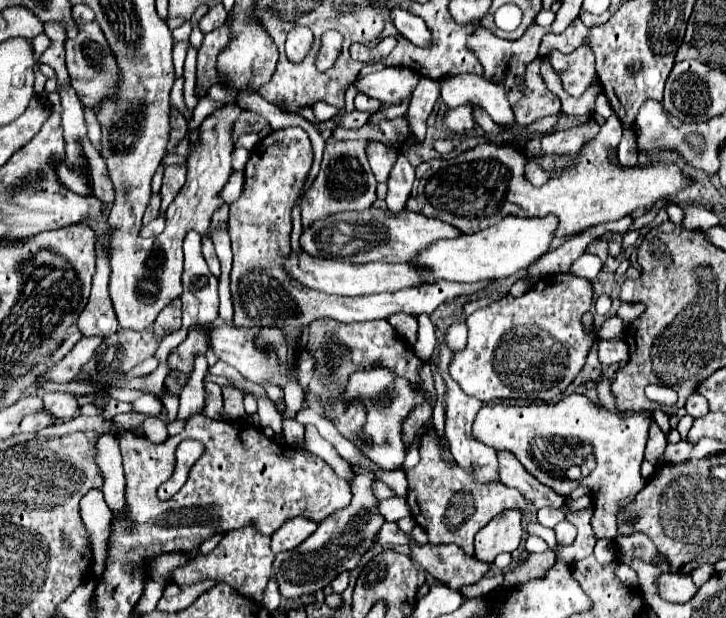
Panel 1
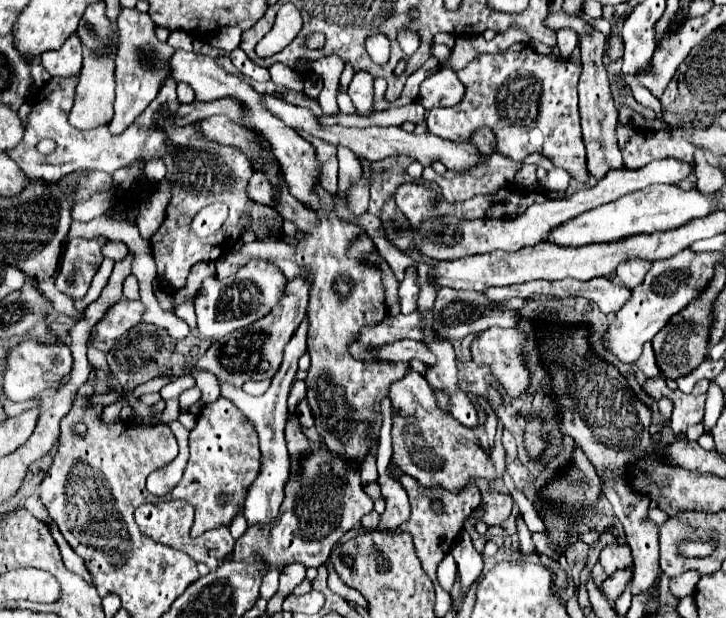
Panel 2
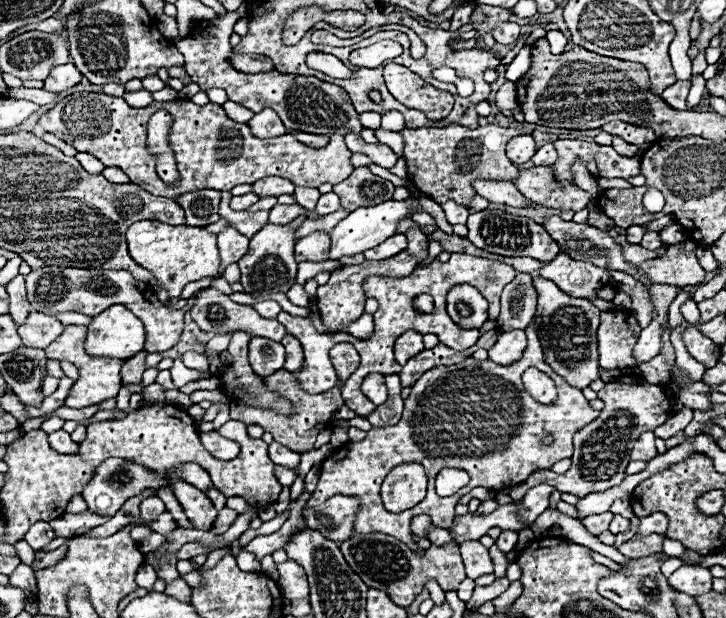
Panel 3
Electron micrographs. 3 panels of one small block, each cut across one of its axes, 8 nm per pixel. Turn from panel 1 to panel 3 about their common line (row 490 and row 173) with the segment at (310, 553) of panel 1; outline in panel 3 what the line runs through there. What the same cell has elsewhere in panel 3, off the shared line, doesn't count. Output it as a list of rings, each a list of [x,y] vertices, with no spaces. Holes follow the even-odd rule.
[[[360,166],[342,184],[336,184],[334,192],[340,196],[342,208],[354,210],[360,206],[382,204],[390,200],[394,184],[380,176],[374,176],[368,166]]]

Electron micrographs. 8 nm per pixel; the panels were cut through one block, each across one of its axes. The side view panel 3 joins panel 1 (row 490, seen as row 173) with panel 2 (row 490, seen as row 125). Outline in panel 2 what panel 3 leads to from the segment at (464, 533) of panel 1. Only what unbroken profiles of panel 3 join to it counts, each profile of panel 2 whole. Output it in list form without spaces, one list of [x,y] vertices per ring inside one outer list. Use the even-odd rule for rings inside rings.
[[[408,370],[404,378],[390,386],[388,396],[392,398],[392,410],[400,410],[400,418],[392,418],[392,462],[396,464],[396,472],[404,472],[418,478],[422,486],[442,486],[450,492],[458,492],[460,488],[464,488],[468,478],[482,476],[488,480],[488,492],[482,496],[482,504],[486,504],[486,514],[482,520],[488,526],[506,520],[514,506],[512,496],[500,494],[492,488],[490,480],[494,480],[496,472],[490,464],[488,454],[480,448],[478,438],[470,428],[462,426],[452,416],[440,412],[426,378],[416,370]]]

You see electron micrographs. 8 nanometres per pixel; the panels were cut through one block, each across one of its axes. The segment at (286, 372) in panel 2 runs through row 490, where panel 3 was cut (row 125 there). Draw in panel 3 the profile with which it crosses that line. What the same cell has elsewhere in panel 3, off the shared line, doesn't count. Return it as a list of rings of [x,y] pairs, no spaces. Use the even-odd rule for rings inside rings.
[[[264,108],[262,112],[254,114],[248,126],[256,138],[276,138],[276,136],[286,134],[284,124],[280,122],[278,114],[272,108]]]

